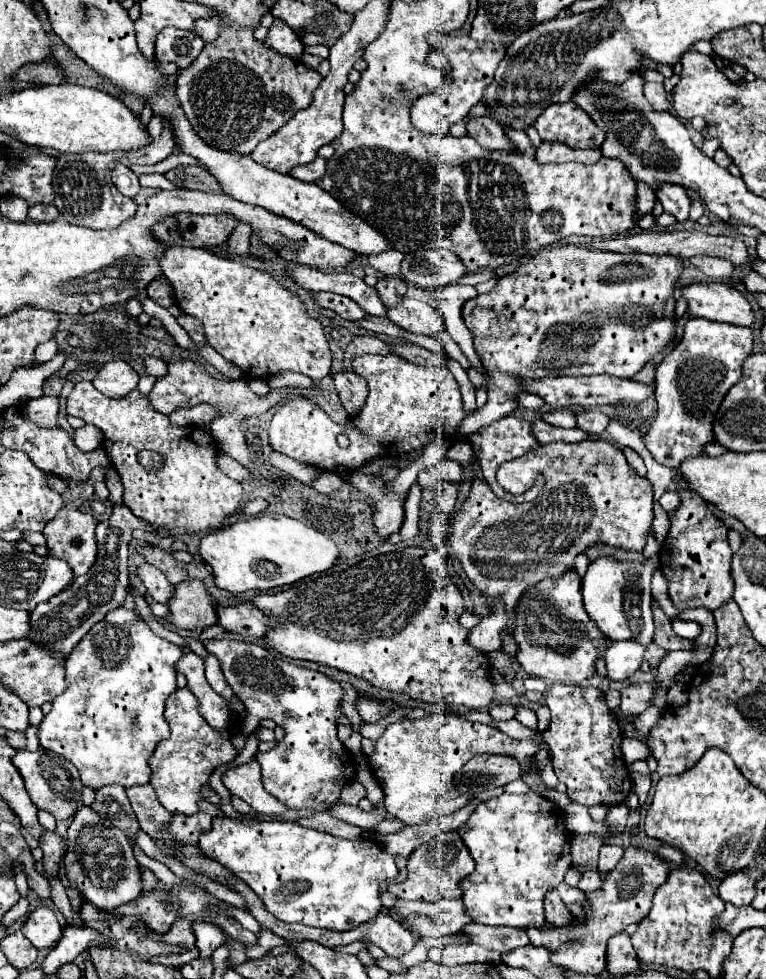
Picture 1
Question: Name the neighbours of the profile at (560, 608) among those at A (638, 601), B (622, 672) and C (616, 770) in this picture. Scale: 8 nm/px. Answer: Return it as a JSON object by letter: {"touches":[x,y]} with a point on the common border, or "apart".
{"A":{"touches":[589,616]},"B":{"touches":[605,647]},"C":{"touches":[562,683]}}

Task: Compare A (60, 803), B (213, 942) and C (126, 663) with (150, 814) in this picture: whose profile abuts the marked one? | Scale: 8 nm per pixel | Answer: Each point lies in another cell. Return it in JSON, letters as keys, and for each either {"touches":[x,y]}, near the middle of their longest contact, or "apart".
{"A":"apart","B":"apart","C":{"touches":[137,784]}}

